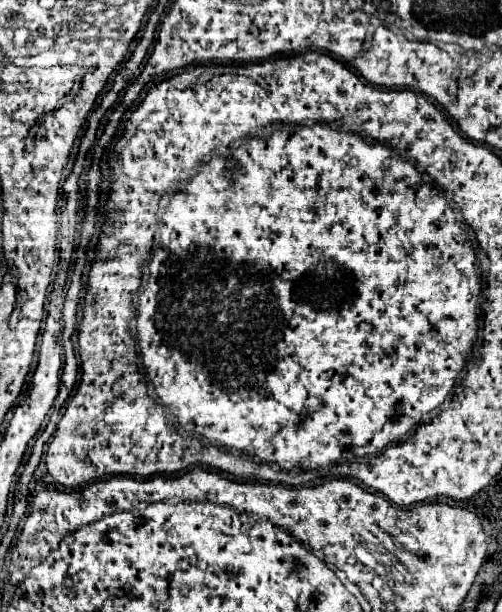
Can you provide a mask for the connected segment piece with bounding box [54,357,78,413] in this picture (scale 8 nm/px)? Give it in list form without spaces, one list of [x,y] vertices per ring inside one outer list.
[[[66,357],[66,361],[64,361],[64,373],[62,373],[62,379],[60,379],[60,393],[58,393],[56,401],[54,401],[54,407],[56,407],[56,411],[54,411],[54,413],[58,413],[58,411],[60,411],[60,407],[62,407],[62,405],[64,405],[64,401],[68,399],[70,391],[74,389],[76,375],[78,375],[76,359],[74,359],[74,357]]]

